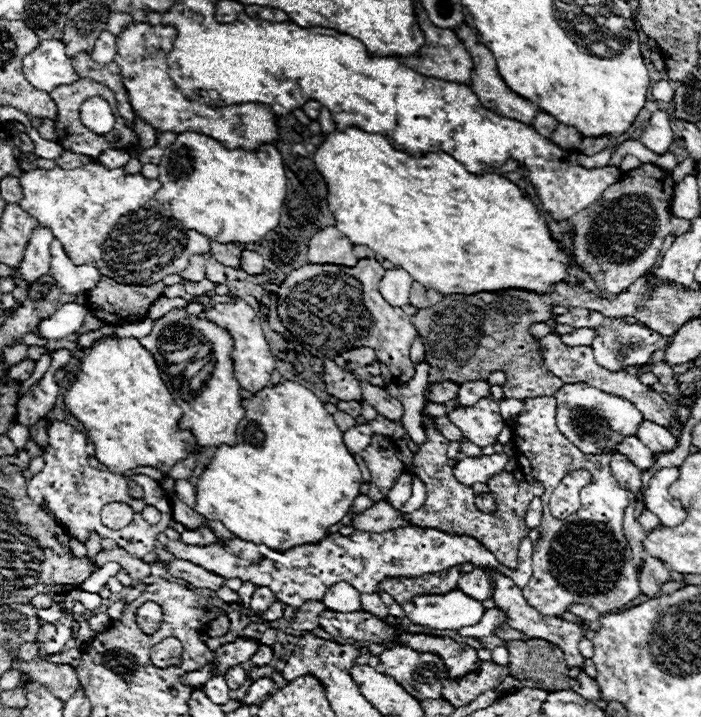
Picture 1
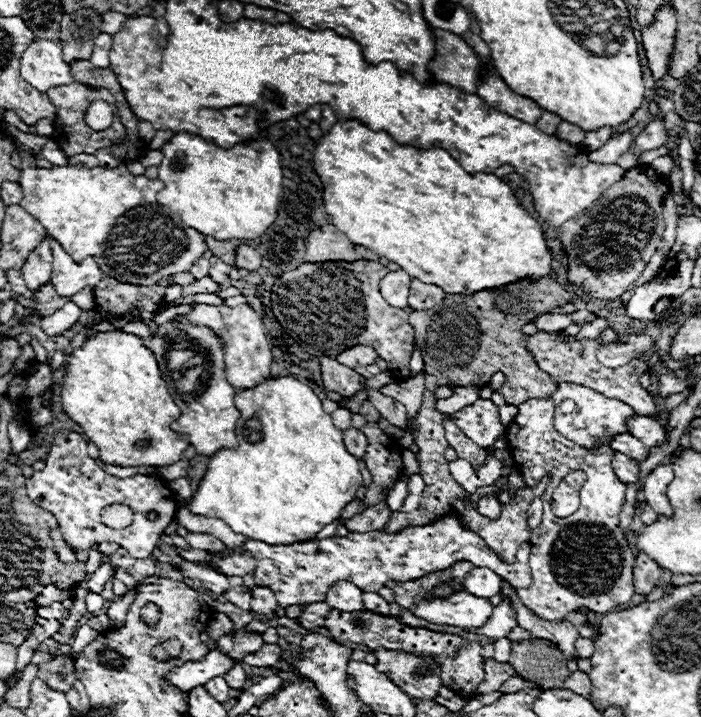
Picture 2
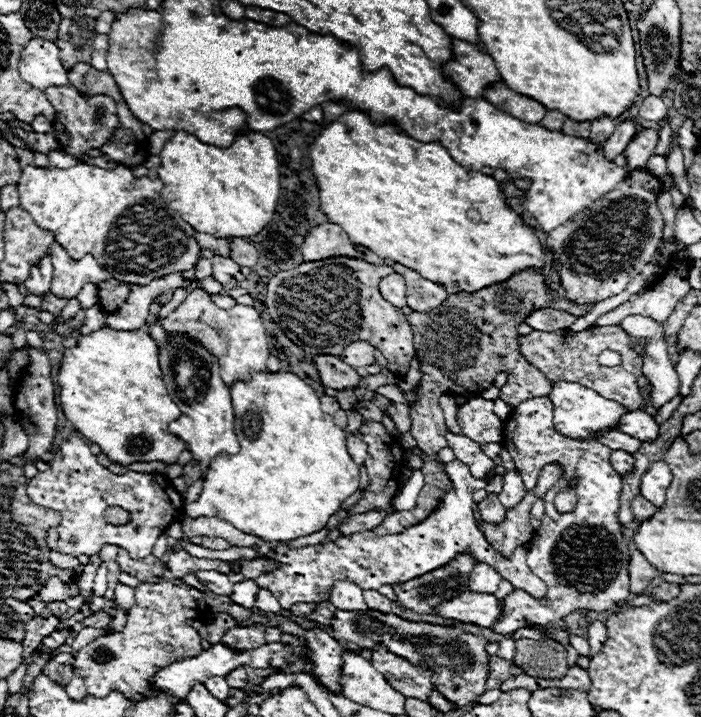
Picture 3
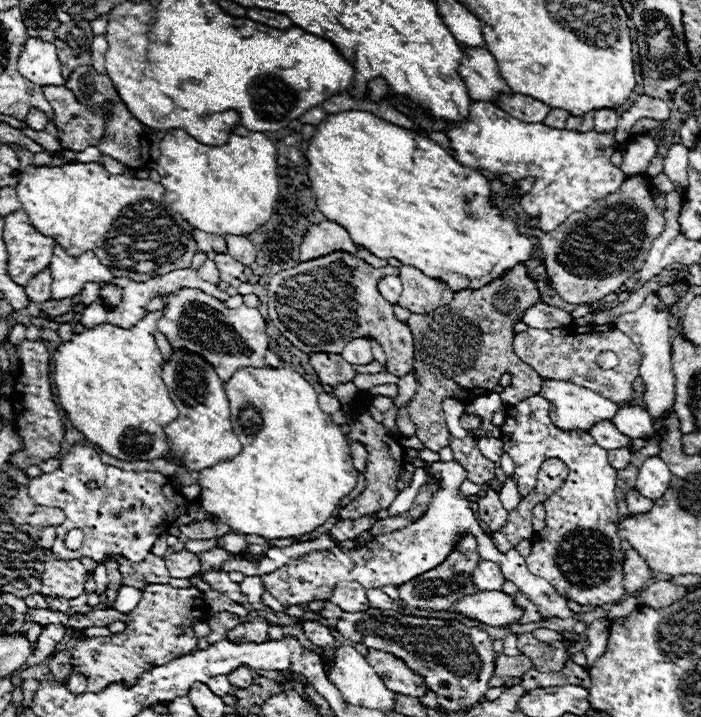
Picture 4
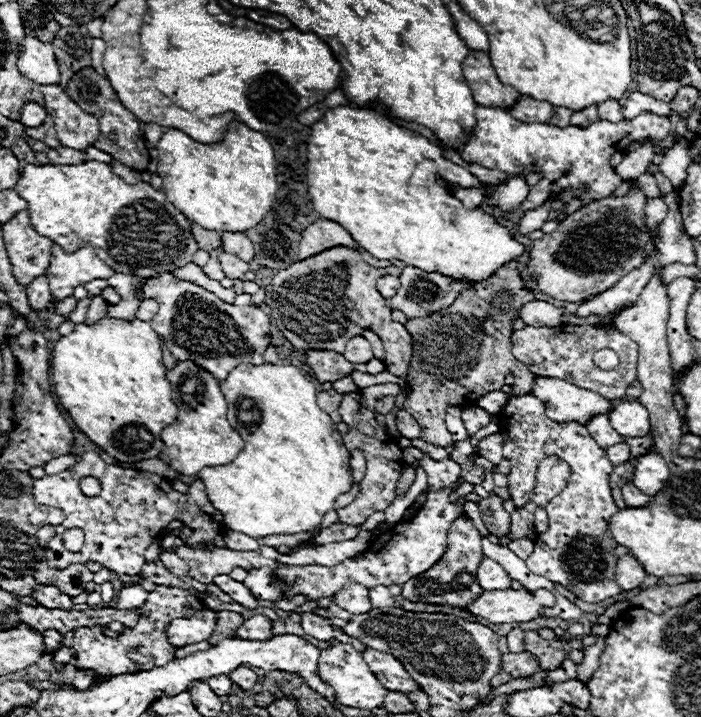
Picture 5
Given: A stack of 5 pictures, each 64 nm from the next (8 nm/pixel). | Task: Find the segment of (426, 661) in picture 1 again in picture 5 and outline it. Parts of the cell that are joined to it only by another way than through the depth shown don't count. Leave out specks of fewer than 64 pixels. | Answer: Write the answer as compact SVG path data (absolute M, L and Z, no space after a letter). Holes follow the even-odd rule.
M366 648L362 652L362 656L364 656L368 668L372 668L376 678L380 680L380 684L384 684L384 688L404 692L404 694L420 690L420 686L408 676L404 666L392 654L380 652L374 648Z

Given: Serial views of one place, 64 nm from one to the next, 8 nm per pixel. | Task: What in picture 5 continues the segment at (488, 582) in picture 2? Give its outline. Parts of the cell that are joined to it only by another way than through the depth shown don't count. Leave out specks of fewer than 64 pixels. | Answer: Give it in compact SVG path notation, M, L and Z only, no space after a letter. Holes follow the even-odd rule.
M484 558L480 562L478 572L476 572L476 580L484 590L508 590L512 586L512 578L492 558Z

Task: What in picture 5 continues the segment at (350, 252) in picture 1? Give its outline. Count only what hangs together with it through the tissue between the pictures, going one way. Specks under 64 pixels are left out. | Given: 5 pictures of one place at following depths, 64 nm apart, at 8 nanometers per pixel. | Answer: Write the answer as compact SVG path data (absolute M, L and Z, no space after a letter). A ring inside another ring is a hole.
M320 218L302 232L302 240L300 240L300 246L298 246L298 260L314 256L314 254L328 250L332 246L358 248L354 238L340 224Z

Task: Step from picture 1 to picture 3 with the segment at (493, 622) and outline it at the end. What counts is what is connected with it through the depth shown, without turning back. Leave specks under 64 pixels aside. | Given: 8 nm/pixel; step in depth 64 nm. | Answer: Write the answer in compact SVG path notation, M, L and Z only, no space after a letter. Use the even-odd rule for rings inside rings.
M528 398L522 404L518 404L516 408L512 408L510 418L504 424L504 448L510 452L514 464L516 464L516 472L520 474L522 482L524 482L524 490L532 490L536 486L538 474L540 470L550 464L550 462L558 462L564 464L566 468L566 476L564 476L564 484L556 484L554 486L554 498L558 492L570 488L570 482L576 482L574 490L578 496L576 508L572 512L558 512L554 506L554 498L544 498L544 506L546 506L546 514L542 520L542 530L536 530L532 540L530 540L530 552L528 552L528 566L530 570L542 578L548 584L548 602L550 604L536 604L536 600L532 600L532 596L528 593L515 589L511 594L504 598L504 618L492 626L492 630L500 632L500 634L512 634L518 628L524 628L528 624L546 624L546 622L554 622L558 618L564 618L566 614L584 608L584 610L594 610L594 612L602 612L612 608L614 604L622 604L628 600L630 596L630 582L628 582L628 562L630 562L630 550L624 544L622 538L622 526L618 522L618 508L620 508L620 490L622 490L622 482L620 482L620 474L610 466L610 448L604 448L602 444L598 444L596 440L574 440L568 436L562 436L560 432L556 432L554 424L552 424L552 414L554 414L554 406L548 398Z

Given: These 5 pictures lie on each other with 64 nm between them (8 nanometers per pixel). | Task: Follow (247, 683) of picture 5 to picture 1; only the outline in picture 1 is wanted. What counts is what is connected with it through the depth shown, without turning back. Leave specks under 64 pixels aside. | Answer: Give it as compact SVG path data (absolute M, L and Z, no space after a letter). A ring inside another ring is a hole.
M234 666L234 668L230 668L230 670L224 674L224 680L226 680L226 684L228 684L232 690L236 690L236 688L240 688L242 682L246 680L246 672L244 672L240 666Z

